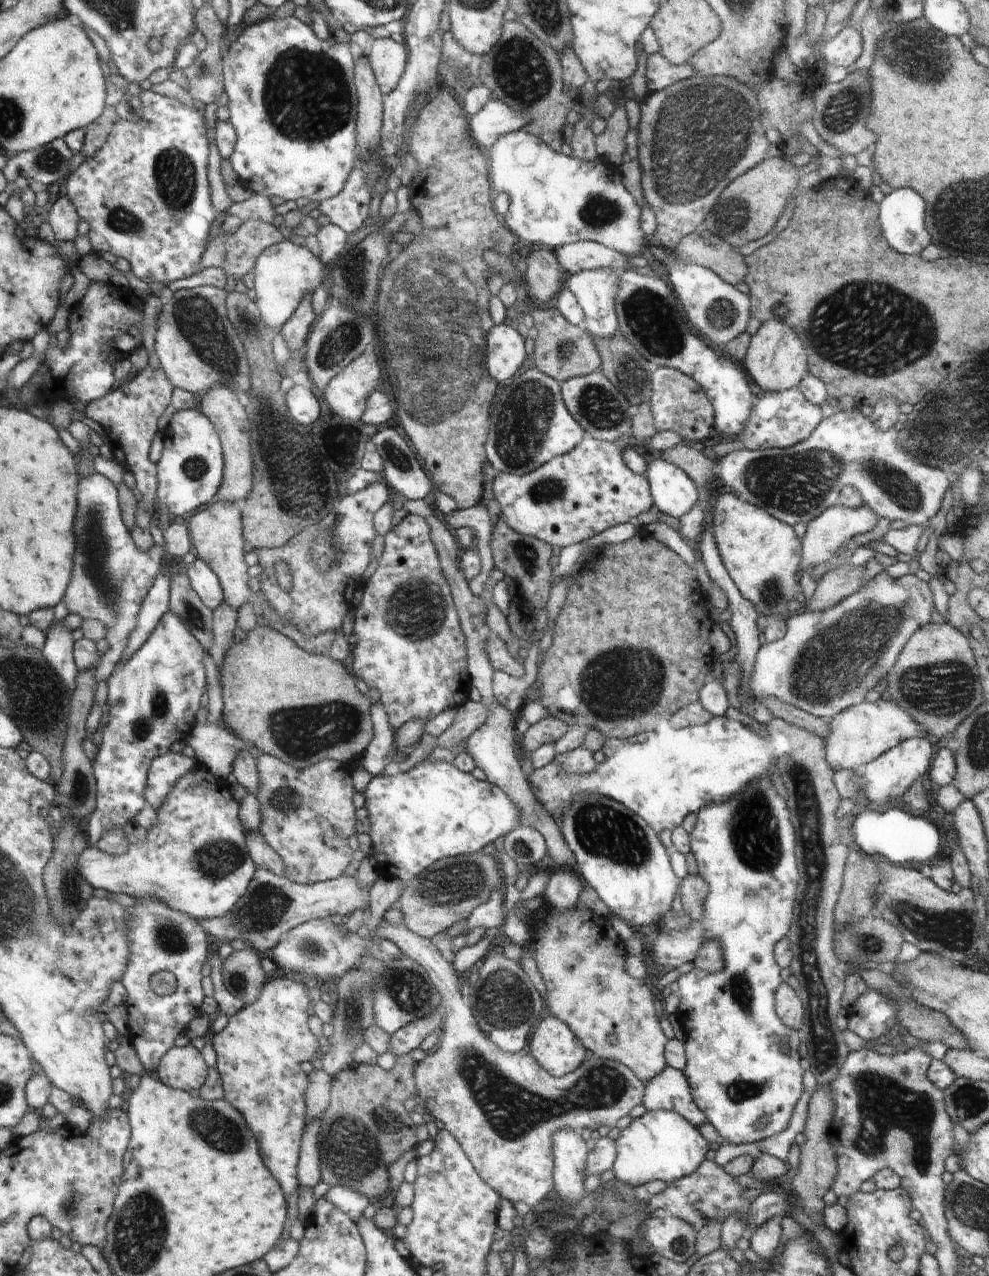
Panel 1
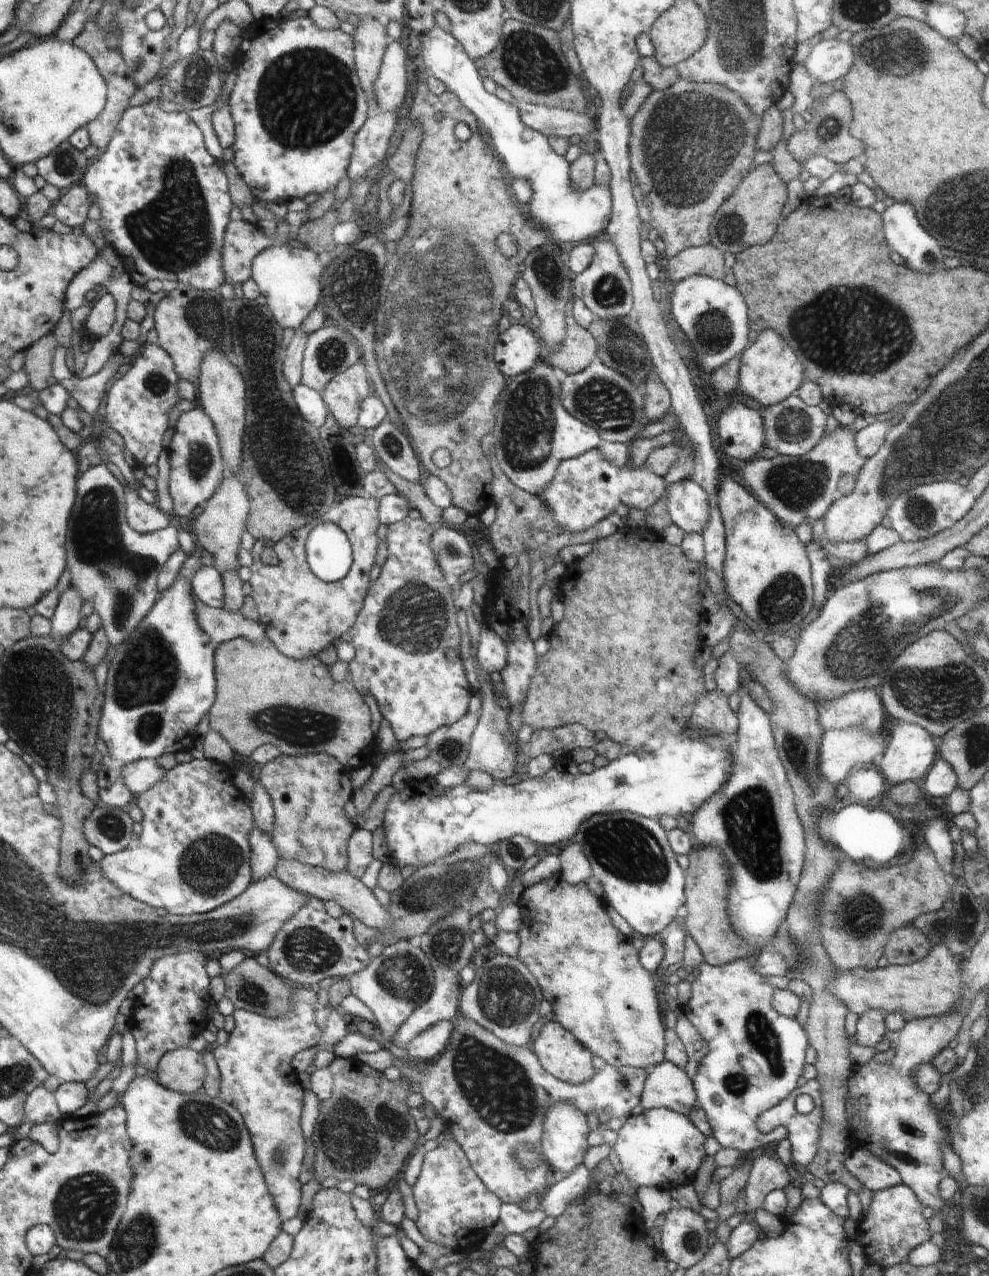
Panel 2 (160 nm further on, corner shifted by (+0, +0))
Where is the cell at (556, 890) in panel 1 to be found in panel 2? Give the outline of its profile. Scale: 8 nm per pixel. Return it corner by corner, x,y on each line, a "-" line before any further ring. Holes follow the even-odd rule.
571,841
562,852
559,852
561,868
559,875
570,884
587,882
592,875
588,860
582,854
578,842

